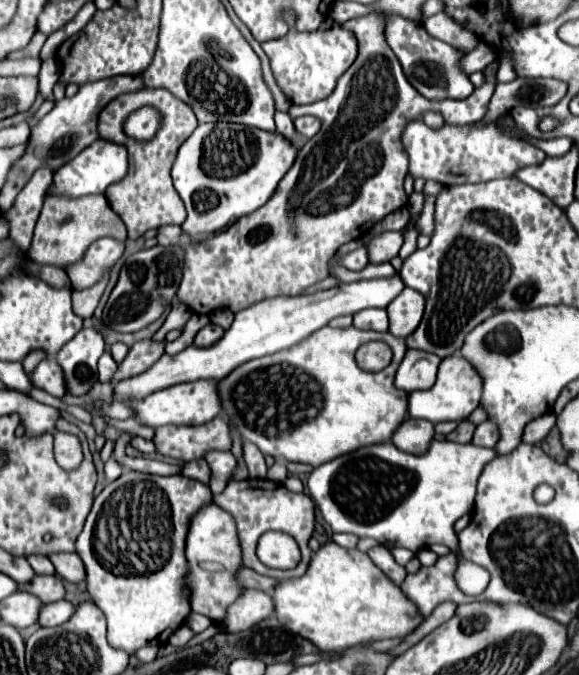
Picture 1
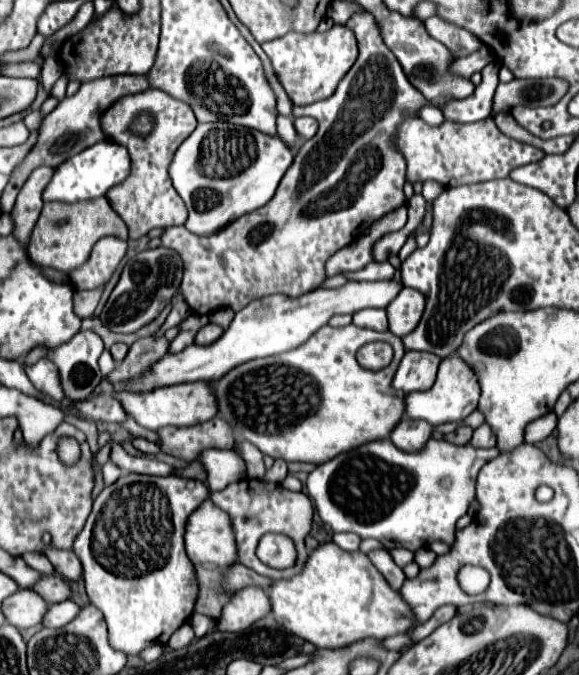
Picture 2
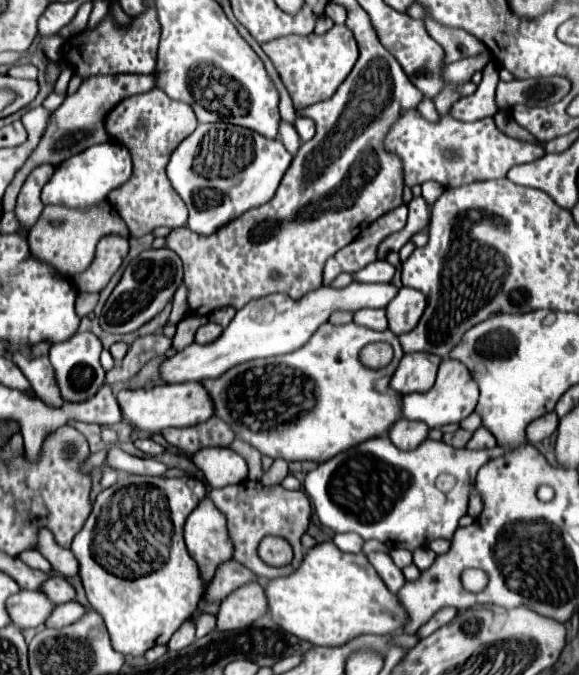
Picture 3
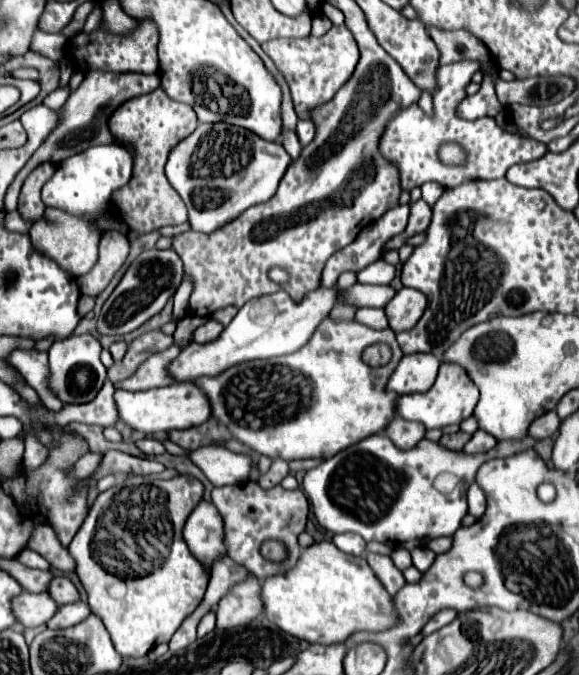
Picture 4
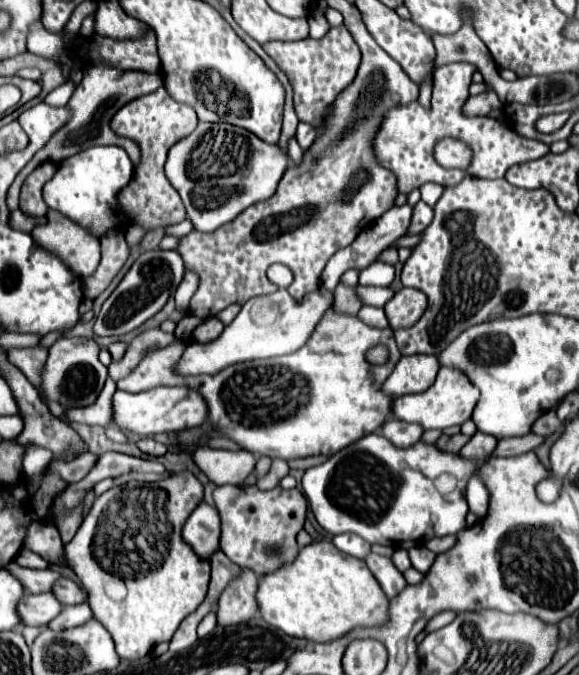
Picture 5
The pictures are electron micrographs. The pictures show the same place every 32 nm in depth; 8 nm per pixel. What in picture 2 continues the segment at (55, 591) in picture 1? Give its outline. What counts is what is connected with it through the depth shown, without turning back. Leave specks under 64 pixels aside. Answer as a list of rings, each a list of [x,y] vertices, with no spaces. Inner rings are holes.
[[[60,574],[44,576],[44,580],[40,580],[40,584],[36,584],[34,592],[40,592],[40,596],[44,596],[44,600],[50,600],[50,604],[70,600],[70,596],[72,596],[68,582]]]

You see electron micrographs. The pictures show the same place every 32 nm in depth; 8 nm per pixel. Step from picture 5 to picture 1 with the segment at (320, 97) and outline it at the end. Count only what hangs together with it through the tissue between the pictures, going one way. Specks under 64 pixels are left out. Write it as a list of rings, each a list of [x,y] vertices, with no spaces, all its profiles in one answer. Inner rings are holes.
[[[338,24],[330,30],[316,30],[310,34],[288,32],[284,38],[264,42],[262,50],[270,58],[276,82],[292,104],[312,104],[328,98],[334,92],[338,78],[352,66],[358,54],[356,36]]]

